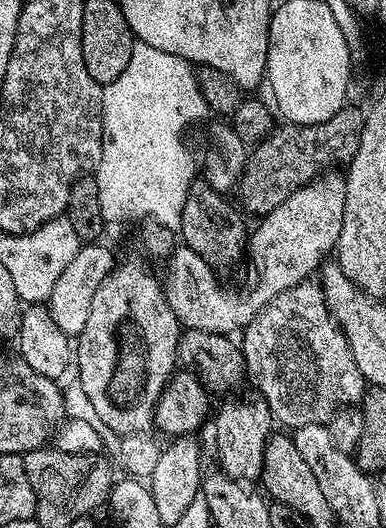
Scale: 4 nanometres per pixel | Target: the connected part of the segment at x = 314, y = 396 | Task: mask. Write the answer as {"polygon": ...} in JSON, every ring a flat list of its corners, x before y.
{"polygon":[[315,281,293,285,293,289,285,289,285,293,266,303,248,327,243,328,241,350,246,374,255,378,255,387,260,391,256,392,270,409,272,420,276,424,284,423,287,429,330,423,336,411,351,407,347,399,359,403,369,387,361,369,357,369,357,361,353,361,353,353,345,341,343,330,336,325,327,308,322,286]]}

